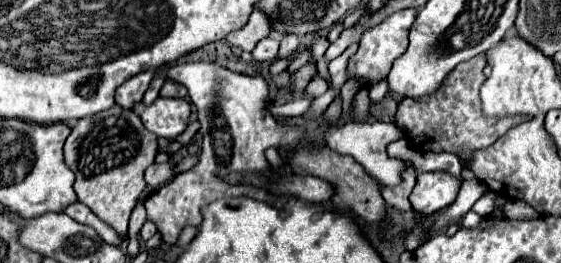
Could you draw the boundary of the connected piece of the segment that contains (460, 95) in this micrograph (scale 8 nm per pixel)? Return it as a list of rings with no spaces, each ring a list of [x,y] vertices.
[[[478,55],[466,63],[460,63],[442,83],[442,87],[430,95],[428,99],[414,101],[414,99],[402,99],[398,103],[394,125],[406,131],[406,141],[412,149],[422,153],[454,153],[462,167],[470,169],[474,151],[490,147],[500,135],[504,135],[512,125],[518,125],[518,117],[502,117],[502,119],[488,119],[480,113],[480,87],[484,83],[484,65],[486,55]]]

